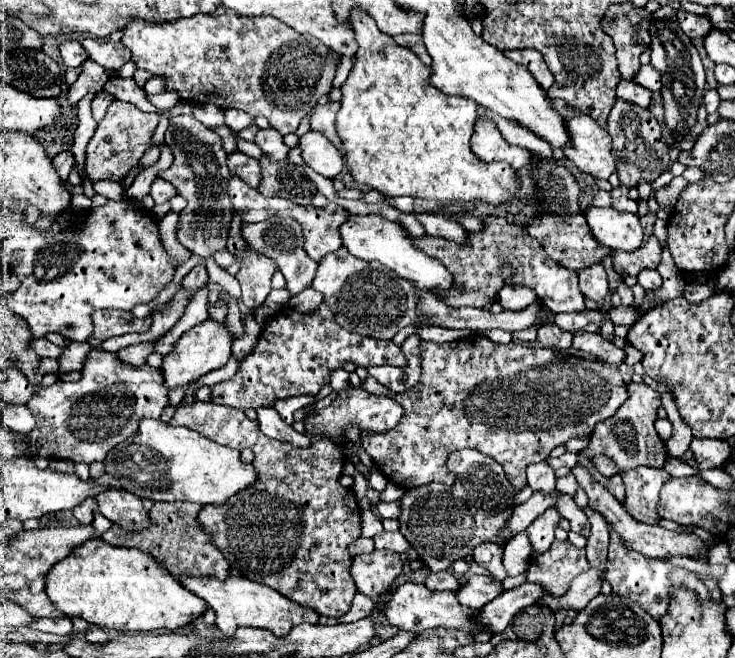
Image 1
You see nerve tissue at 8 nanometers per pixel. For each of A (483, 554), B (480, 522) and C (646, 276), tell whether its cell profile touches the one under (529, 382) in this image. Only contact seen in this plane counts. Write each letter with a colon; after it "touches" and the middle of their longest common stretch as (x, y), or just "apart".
A: apart
B: touches (446, 467)
C: apart

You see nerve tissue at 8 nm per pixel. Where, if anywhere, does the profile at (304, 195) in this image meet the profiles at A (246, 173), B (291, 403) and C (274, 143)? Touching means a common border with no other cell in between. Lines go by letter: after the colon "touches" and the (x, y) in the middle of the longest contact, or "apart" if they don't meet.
A: touches (260, 178)
B: apart
C: touches (273, 160)

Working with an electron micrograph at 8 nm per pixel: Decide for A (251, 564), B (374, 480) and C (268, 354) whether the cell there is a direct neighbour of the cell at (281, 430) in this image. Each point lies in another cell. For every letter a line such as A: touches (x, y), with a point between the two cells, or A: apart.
A: touches (282, 440)
B: apart
C: touches (265, 406)

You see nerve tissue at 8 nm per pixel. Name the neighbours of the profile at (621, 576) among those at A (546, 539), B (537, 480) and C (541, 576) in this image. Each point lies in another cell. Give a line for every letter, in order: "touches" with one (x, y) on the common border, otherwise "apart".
A: apart
B: apart
C: apart

